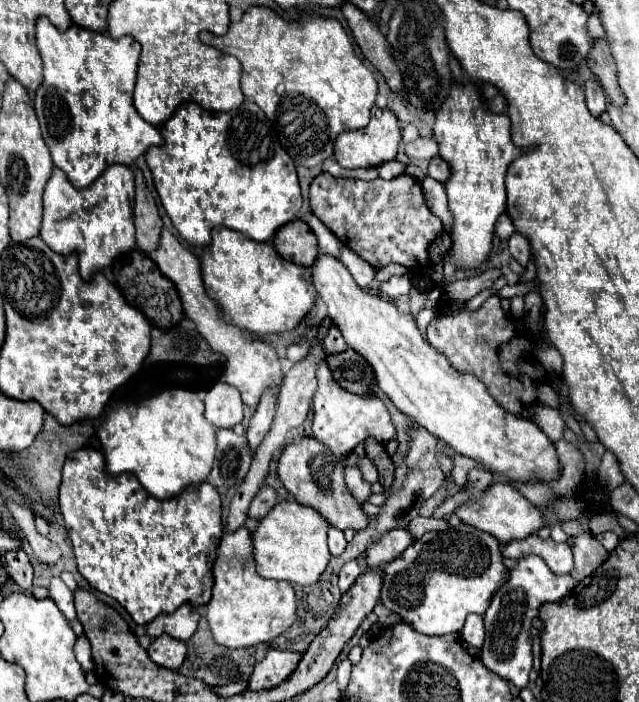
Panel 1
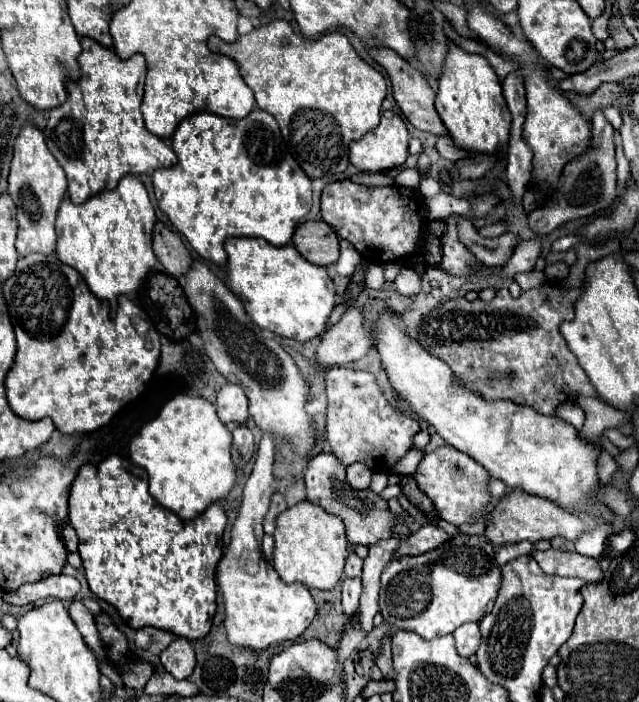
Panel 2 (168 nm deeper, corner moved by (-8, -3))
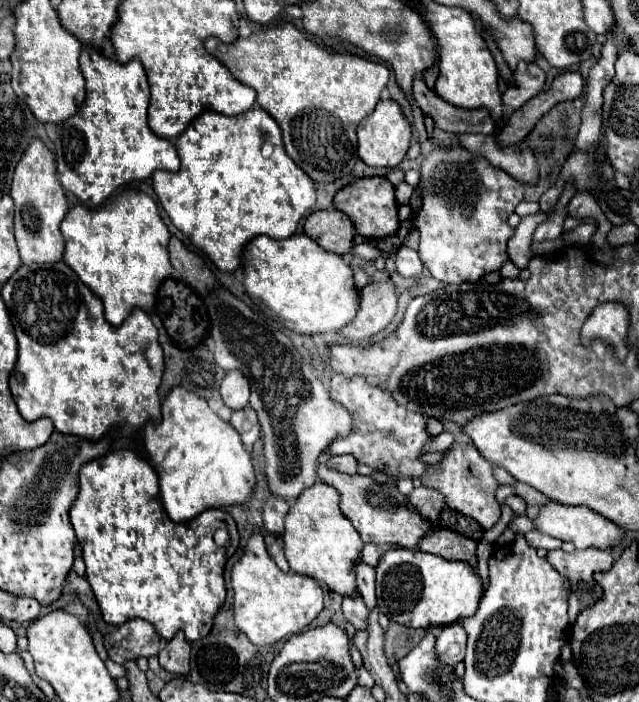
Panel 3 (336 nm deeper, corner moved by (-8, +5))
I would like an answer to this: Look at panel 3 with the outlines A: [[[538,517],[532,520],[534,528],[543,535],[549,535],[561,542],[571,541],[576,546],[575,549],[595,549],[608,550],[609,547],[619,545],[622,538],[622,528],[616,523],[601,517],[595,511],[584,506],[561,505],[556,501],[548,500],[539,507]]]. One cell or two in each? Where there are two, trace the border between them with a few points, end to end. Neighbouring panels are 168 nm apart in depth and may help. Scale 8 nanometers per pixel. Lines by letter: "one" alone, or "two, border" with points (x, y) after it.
A: one

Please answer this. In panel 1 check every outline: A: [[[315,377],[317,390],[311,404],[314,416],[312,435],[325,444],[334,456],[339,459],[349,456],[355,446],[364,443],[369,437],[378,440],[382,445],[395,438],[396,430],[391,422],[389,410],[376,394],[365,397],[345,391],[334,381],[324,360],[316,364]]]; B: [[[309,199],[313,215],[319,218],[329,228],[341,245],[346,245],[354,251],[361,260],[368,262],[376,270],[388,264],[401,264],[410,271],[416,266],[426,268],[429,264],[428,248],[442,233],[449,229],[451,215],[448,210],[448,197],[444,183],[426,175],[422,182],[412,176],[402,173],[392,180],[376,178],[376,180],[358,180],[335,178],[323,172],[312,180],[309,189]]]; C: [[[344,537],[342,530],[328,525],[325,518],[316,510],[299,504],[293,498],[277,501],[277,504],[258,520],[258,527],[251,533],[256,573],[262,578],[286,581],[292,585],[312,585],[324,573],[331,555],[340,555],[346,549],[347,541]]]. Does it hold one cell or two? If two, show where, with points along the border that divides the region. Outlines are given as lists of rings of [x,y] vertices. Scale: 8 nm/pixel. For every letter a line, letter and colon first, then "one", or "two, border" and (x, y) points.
A: one
B: two, border (421, 182), (420, 185), (425, 204), (438, 216), (446, 229)
C: two, border (328, 525), (326, 529), (326, 543), (331, 554)

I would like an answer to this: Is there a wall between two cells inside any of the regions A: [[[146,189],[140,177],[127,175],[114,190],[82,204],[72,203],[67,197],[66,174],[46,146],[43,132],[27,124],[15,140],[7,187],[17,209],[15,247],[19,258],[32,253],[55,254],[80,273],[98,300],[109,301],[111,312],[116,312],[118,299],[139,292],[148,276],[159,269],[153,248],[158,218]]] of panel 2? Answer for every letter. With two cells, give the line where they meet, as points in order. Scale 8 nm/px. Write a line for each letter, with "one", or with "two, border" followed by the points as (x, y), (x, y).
A: two, border (66, 196), (58, 207), (54, 221), (54, 231), (56, 234), (55, 253)

